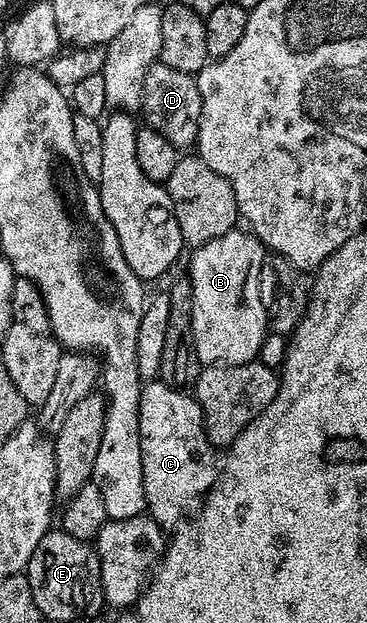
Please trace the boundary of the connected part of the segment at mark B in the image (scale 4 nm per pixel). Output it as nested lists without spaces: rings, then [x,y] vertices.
[[[235,228],[224,236],[216,236],[191,253],[194,255],[190,258],[188,277],[192,288],[192,336],[194,351],[203,367],[239,366],[255,361],[260,344],[268,333],[268,306],[262,303],[262,290],[258,287],[262,278],[262,261],[268,257],[268,251],[253,232],[241,229]]]

